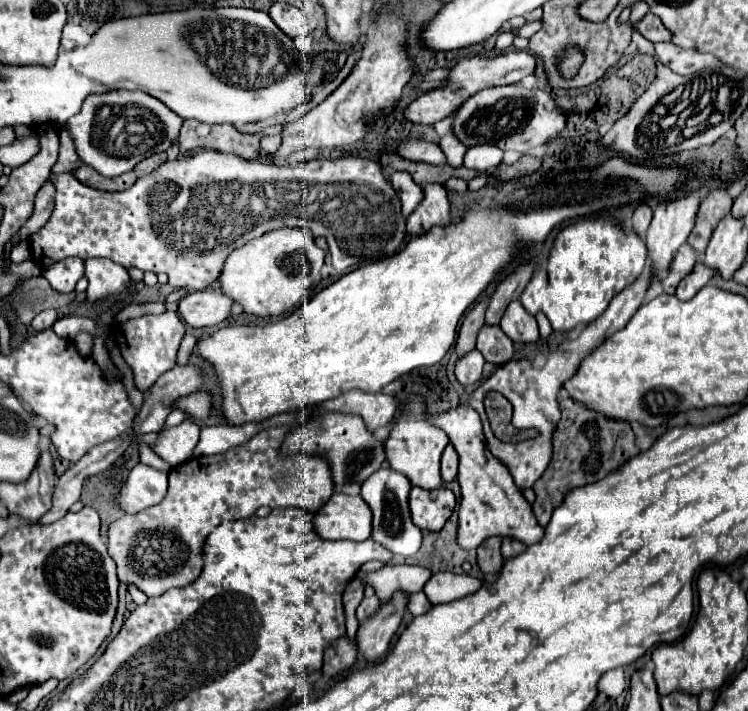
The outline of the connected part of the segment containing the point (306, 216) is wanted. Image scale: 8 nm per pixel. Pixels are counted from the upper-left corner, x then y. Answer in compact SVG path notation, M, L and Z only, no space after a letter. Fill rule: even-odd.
M202 151L196 153L194 157L178 157L176 161L166 161L162 163L158 169L154 169L150 175L140 177L130 189L126 191L118 191L118 193L108 193L108 191L98 191L94 187L82 185L76 177L72 177L72 173L64 173L58 177L52 177L54 185L56 185L56 205L54 211L48 219L48 223L36 231L34 235L28 237L30 249L32 249L32 259L40 265L40 267L50 267L56 261L62 261L66 257L80 257L80 259L88 259L88 257L108 257L114 263L122 265L122 267L138 267L142 271L154 271L154 273L166 273L170 277L170 285L180 289L180 287L190 287L190 291L200 291L206 289L210 283L214 283L220 275L222 263L226 261L226 257L230 255L232 249L268 233L280 227L308 227L312 231L314 237L322 235L328 239L328 249L332 255L332 267L344 275L350 269L364 265L364 263L376 263L384 257L394 255L406 235L406 225L404 225L404 217L400 213L400 201L396 191L390 187L388 179L382 175L380 165L368 159L358 159L358 157L340 157L340 159L316 159L316 161L306 161L306 163L296 163L296 165L286 165L286 167L274 167L268 163L260 163L260 161L246 161L240 159L236 155L226 155L226 153L216 153L216 151Z

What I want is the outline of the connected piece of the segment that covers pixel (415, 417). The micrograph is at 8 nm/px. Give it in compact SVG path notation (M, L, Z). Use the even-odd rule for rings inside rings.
M410 397L402 417L396 421L394 429L390 431L390 437L386 439L386 457L390 467L396 469L398 473L404 473L412 485L432 491L442 487L444 483L440 477L440 455L446 445L448 445L446 433L434 427L424 415L422 397Z

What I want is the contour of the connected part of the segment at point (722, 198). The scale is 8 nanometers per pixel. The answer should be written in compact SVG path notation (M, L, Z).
M726 189L710 191L710 195L700 203L700 209L696 213L696 225L688 237L688 243L694 247L698 255L704 253L712 231L716 229L720 219L730 213L730 207L732 207L732 199L726 193Z

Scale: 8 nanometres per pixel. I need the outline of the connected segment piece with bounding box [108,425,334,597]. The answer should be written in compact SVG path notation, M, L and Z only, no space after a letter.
M270 427L254 435L246 445L240 445L222 455L202 455L194 457L178 467L174 467L168 475L170 485L162 505L154 505L136 515L124 515L114 521L108 531L108 553L118 565L118 579L122 583L138 585L148 597L158 597L172 587L184 587L192 583L202 569L202 545L208 533L218 527L222 521L230 519L246 519L252 517L260 507L302 507L306 511L316 511L324 507L324 503L332 497L332 477L328 463L322 457L294 455L290 459L280 459L278 449L284 435L292 427Z

